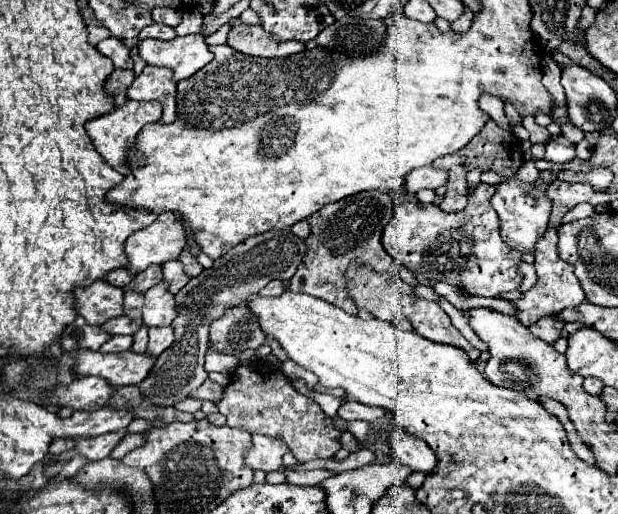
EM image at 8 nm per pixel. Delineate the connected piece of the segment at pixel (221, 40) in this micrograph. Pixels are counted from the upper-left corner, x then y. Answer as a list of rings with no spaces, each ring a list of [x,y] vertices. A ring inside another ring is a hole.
[[[230,20],[230,22],[226,22],[222,28],[218,28],[214,34],[210,34],[208,38],[206,38],[206,42],[208,44],[226,44],[228,42],[228,30],[230,30],[230,24],[234,24],[236,20]]]

